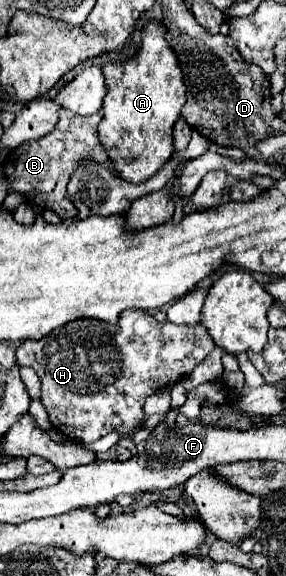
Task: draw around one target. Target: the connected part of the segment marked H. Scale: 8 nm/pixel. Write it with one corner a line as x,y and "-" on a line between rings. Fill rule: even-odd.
124,310
116,324
98,322
94,318
80,318
60,326
40,340
26,340
16,348
16,362
30,366
42,378
42,398
48,418
60,434
80,444
92,444
112,430
130,434
144,422
144,400
164,386
172,386
190,374
210,352
214,340
202,324
176,326
170,320
158,322
150,312

